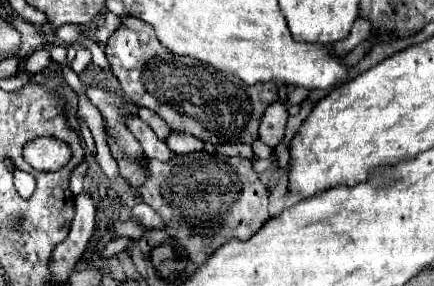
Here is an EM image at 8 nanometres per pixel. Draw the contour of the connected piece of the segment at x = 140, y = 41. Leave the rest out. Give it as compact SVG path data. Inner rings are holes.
M122 17L122 27L116 29L116 33L106 43L106 59L112 67L112 73L118 77L124 93L136 107L146 107L154 113L158 113L174 131L178 133L190 133L206 143L212 145L224 145L224 143L254 143L258 139L258 125L266 111L266 107L274 101L278 101L278 83L266 81L256 85L240 85L240 79L228 73L220 73L214 67L208 67L196 59L190 57L178 57L164 49L164 45L156 39L156 33L148 23L140 23L136 17Z

